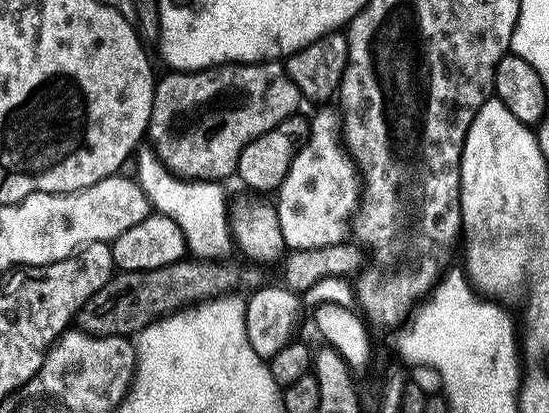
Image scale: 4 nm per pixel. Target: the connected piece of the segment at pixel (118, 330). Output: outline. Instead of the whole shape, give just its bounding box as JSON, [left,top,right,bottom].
[77,258,243,338]

